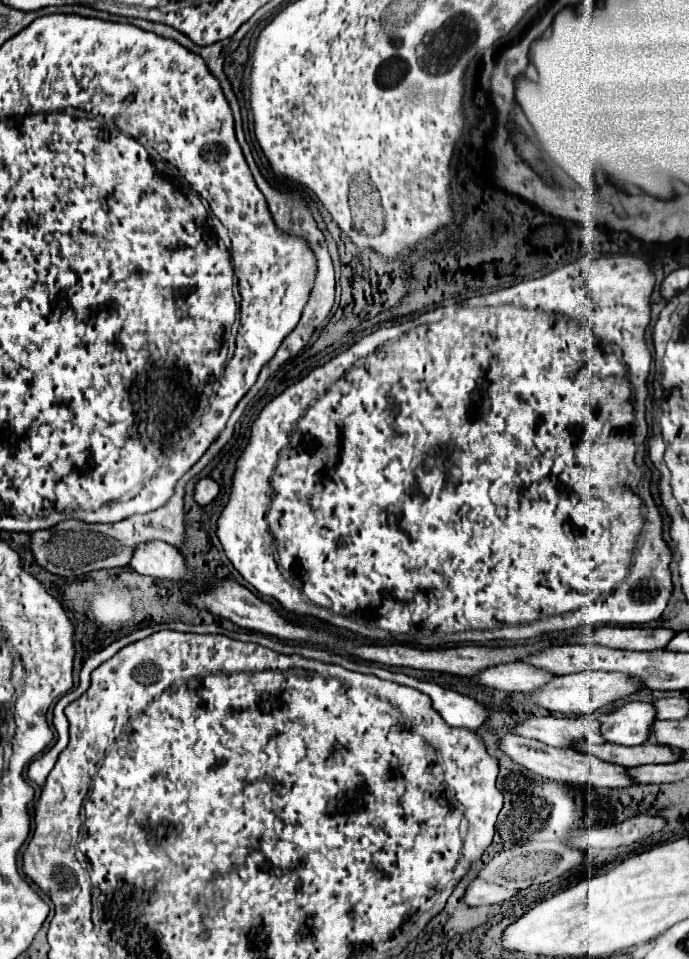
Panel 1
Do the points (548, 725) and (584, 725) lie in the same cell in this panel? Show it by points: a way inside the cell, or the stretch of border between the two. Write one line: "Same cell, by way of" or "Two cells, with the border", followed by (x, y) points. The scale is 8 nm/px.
Same cell, by way of (566, 723)

